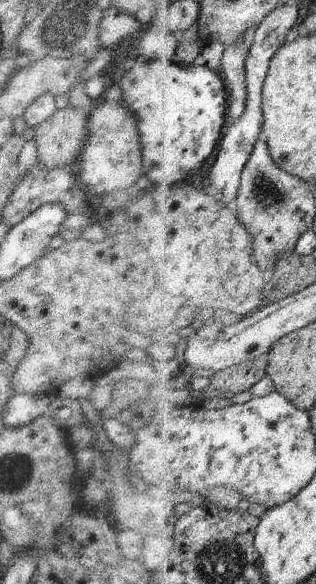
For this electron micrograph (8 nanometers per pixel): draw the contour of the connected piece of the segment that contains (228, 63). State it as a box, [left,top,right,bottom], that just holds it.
[221,36,252,121]

